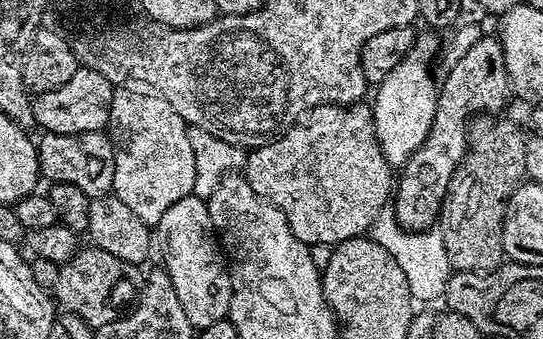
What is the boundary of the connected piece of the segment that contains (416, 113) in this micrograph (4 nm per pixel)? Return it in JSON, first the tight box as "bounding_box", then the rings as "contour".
{"bounding_box":[371,32,441,167],"contour":[[[424,32],[416,36],[414,48],[374,90],[375,101],[371,103],[374,129],[378,144],[381,145],[387,163],[392,167],[401,167],[407,163],[413,152],[427,140],[436,115],[438,86],[430,73],[430,65],[436,53],[438,56],[440,52],[441,41],[439,43],[434,32]]]}

